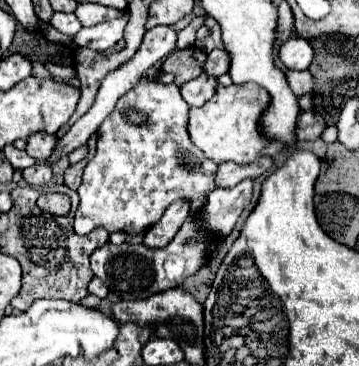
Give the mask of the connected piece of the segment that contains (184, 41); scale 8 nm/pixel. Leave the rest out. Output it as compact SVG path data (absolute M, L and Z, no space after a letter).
M194 16L194 20L192 20L182 32L178 32L178 42L176 42L176 46L178 46L178 48L188 48L188 46L192 46L194 40L196 40L196 30L198 30L204 22L206 22L206 16Z

